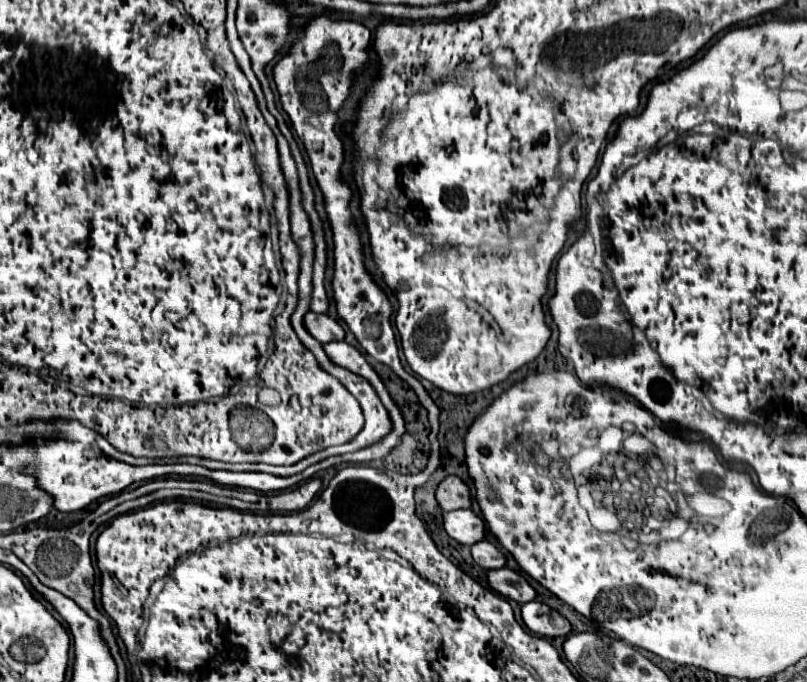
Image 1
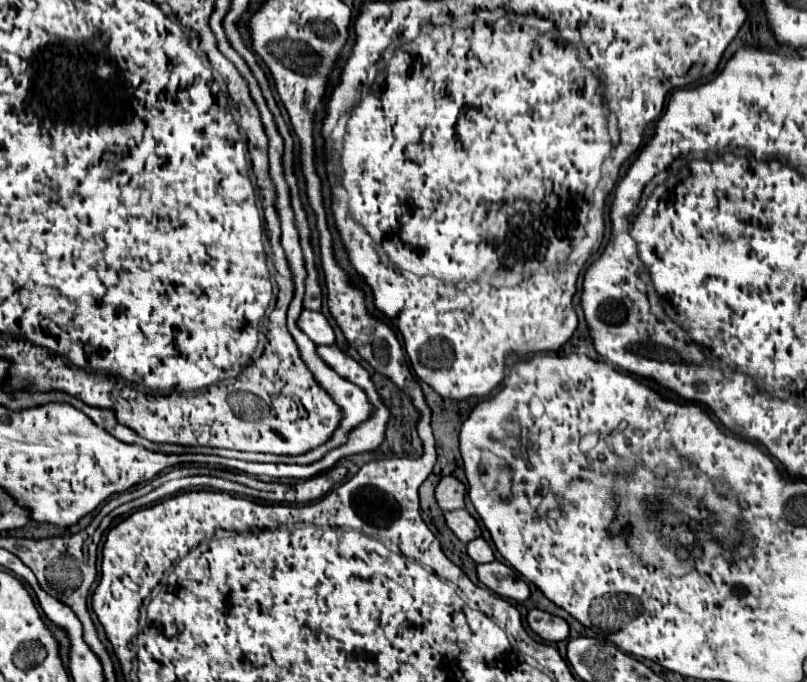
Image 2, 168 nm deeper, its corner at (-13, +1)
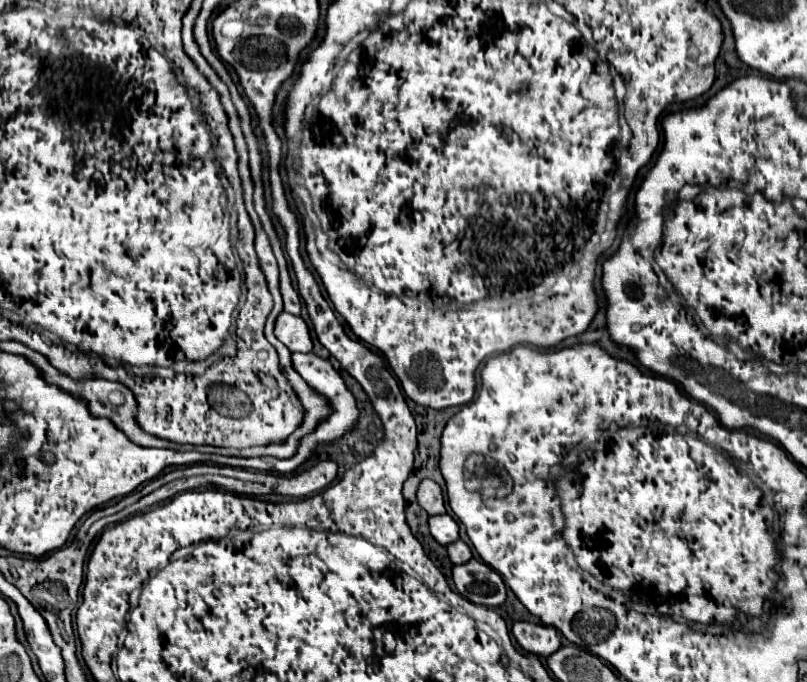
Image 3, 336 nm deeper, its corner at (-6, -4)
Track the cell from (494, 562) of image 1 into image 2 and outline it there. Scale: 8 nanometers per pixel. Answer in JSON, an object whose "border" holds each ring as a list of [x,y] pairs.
{"border":[[[475,538],[475,540],[471,540],[471,542],[467,544],[467,554],[469,554],[471,560],[477,562],[477,564],[493,562],[493,560],[495,560],[491,546],[489,546],[483,538]]]}

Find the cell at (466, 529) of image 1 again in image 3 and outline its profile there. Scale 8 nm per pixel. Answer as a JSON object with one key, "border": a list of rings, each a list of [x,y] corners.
{"border":[[[448,513],[430,517],[430,519],[428,519],[428,525],[430,525],[432,537],[434,537],[440,545],[448,545],[448,543],[460,539],[460,527],[458,527],[458,523],[456,523]]]}

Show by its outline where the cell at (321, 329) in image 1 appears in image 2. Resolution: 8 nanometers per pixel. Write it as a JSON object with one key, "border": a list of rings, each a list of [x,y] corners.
{"border":[[[303,310],[301,316],[299,316],[299,330],[303,334],[307,334],[311,340],[315,340],[317,346],[321,346],[321,344],[329,346],[329,344],[335,342],[333,328],[331,328],[329,320],[321,312]]]}

